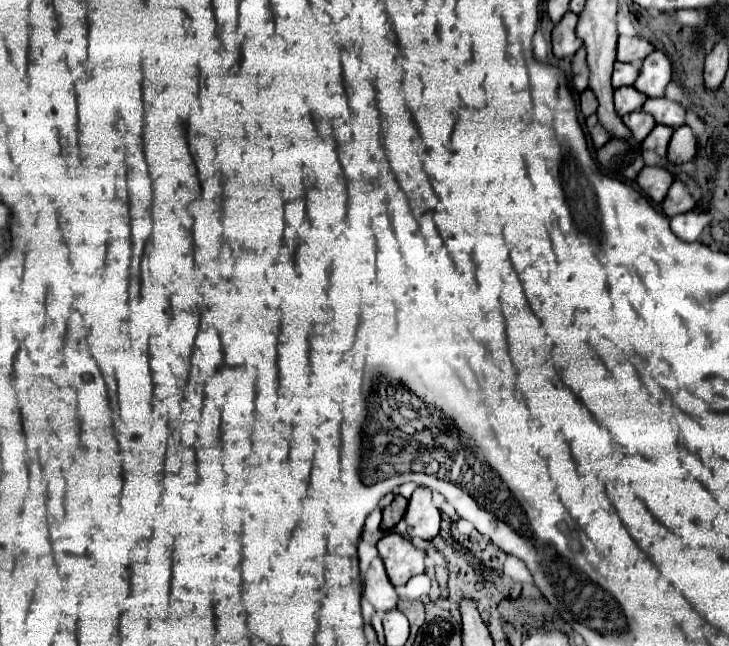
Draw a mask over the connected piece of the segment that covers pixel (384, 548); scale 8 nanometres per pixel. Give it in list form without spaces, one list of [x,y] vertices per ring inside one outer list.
[[[388,532],[378,542],[378,554],[386,566],[386,574],[394,586],[406,584],[412,576],[424,572],[424,552],[416,550],[414,544],[396,534]]]

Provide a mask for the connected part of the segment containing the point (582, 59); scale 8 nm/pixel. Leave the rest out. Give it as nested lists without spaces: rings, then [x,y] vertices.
[[[580,48],[572,60],[572,84],[576,88],[576,92],[584,92],[588,88],[588,64],[586,64],[586,50]]]

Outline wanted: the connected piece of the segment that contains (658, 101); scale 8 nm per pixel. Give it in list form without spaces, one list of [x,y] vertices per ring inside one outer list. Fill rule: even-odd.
[[[648,98],[642,110],[652,114],[658,124],[666,124],[674,128],[682,126],[686,120],[686,110],[678,102],[668,100],[668,98]]]

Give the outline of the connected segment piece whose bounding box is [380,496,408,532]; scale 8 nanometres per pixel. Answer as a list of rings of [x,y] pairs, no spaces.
[[[396,496],[394,502],[382,510],[382,524],[380,524],[380,528],[384,532],[392,530],[402,520],[402,516],[406,512],[406,506],[408,506],[408,500],[402,498],[402,496]]]

